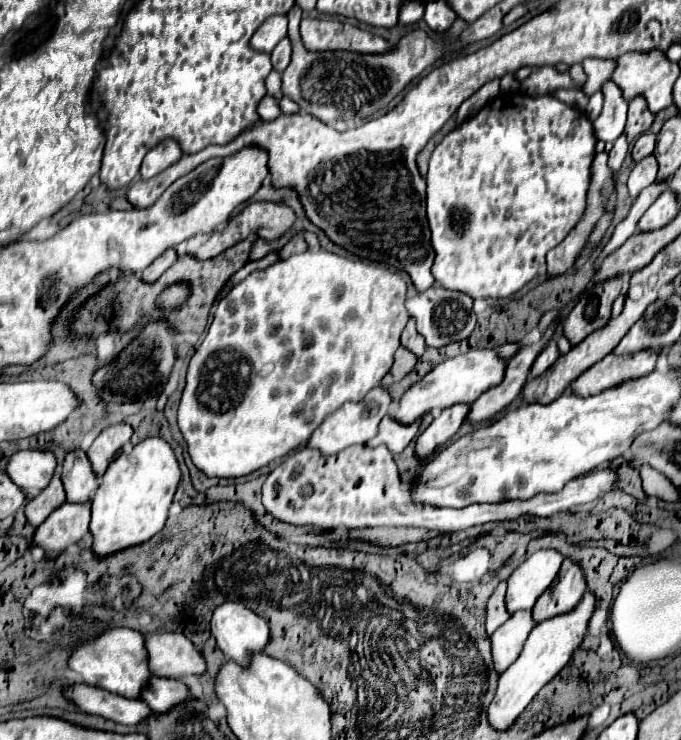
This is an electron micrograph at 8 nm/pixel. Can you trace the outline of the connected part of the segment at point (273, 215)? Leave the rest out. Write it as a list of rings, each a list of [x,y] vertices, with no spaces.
[[[253,201],[253,203],[249,203],[239,215],[231,217],[221,231],[213,231],[213,233],[209,235],[207,243],[201,245],[201,249],[195,253],[195,257],[199,257],[199,259],[215,257],[217,253],[221,253],[221,251],[233,247],[235,243],[239,243],[241,239],[245,239],[245,237],[251,235],[253,231],[259,233],[259,237],[263,237],[267,243],[273,243],[273,241],[281,239],[283,233],[287,233],[293,225],[295,225],[295,211],[293,211],[291,207],[279,205],[279,203],[271,203],[271,201]]]

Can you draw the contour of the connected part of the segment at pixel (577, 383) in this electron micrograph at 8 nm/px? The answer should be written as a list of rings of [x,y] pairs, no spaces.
[[[641,353],[641,357],[607,355],[595,365],[591,365],[587,371],[583,371],[571,383],[571,389],[579,397],[589,397],[593,393],[599,393],[601,389],[607,389],[609,385],[627,381],[629,377],[643,377],[645,373],[655,369],[655,361],[657,355],[653,353]]]

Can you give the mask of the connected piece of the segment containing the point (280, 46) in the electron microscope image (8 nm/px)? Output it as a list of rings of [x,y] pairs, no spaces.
[[[285,37],[285,39],[281,39],[281,41],[277,43],[277,47],[273,49],[273,53],[271,53],[273,68],[279,72],[283,72],[290,63],[291,52],[291,41],[289,41],[287,37]]]

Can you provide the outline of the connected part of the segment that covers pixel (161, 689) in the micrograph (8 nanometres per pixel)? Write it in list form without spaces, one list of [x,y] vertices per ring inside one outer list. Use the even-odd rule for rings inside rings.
[[[155,675],[145,681],[145,689],[141,691],[141,699],[151,707],[151,711],[167,711],[175,703],[185,701],[189,697],[189,687],[183,681]]]

